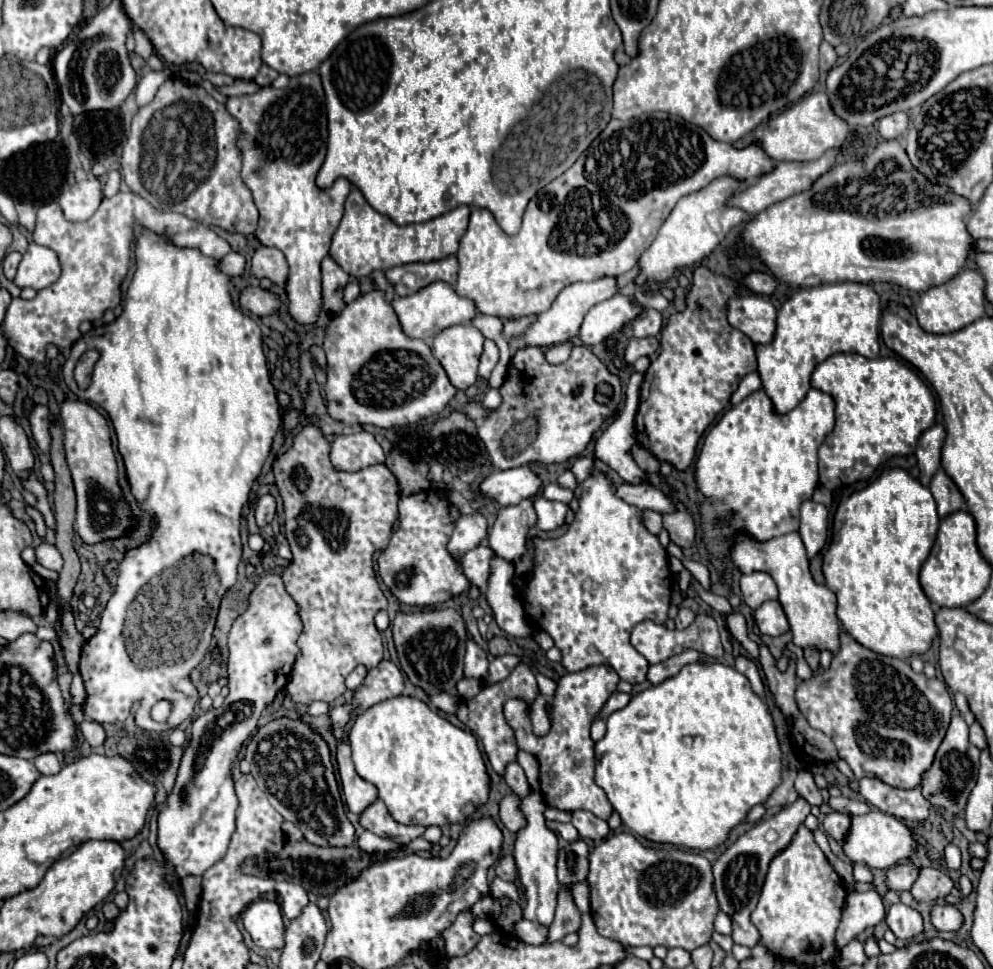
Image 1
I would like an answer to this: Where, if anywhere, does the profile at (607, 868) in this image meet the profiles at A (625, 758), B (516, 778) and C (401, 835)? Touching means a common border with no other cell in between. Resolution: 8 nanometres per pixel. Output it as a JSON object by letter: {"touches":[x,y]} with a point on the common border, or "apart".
{"A":{"touches":[687,849]},"B":"apart","C":"apart"}

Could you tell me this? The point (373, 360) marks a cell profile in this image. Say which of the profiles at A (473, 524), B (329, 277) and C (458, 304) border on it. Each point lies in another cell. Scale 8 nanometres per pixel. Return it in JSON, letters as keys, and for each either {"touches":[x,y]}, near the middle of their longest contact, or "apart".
{"A":"apart","B":{"touches":[339,311]},"C":{"touches":[402,328]}}

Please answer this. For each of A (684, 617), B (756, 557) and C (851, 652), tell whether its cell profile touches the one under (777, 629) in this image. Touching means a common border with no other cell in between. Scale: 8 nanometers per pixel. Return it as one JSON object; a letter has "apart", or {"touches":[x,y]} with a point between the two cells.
{"A":"apart","B":{"touches":[784,613]},"C":"apart"}

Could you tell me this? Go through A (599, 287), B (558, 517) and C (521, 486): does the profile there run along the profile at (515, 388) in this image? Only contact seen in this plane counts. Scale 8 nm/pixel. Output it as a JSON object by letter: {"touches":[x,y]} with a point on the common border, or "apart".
{"A":{"touches":[527,347]},"B":"apart","C":{"touches":[510,468]}}

